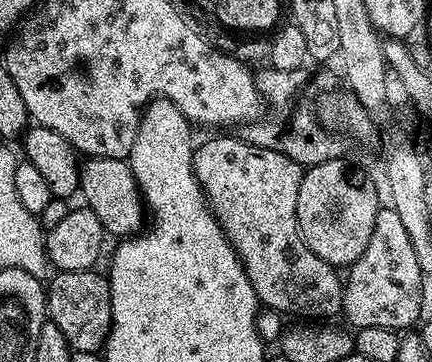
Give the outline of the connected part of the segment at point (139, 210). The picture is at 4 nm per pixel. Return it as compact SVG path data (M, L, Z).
M90 157L81 165L80 196L85 196L84 204L99 219L106 234L113 239L124 239L142 232L147 221L147 206L141 196L135 175L128 160L120 161L110 157Z

